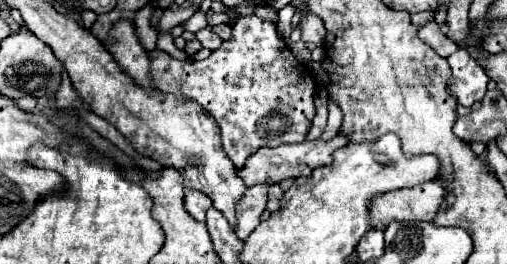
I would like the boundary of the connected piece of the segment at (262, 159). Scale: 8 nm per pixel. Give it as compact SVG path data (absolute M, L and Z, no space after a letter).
M337 134L331 140L305 140L299 144L279 144L275 148L259 148L259 152L255 152L241 170L237 170L237 174L243 178L245 186L255 186L255 184L277 184L285 178L299 178L299 176L311 176L315 166L325 166L333 160L333 152L337 148L347 146L349 136L347 134Z

